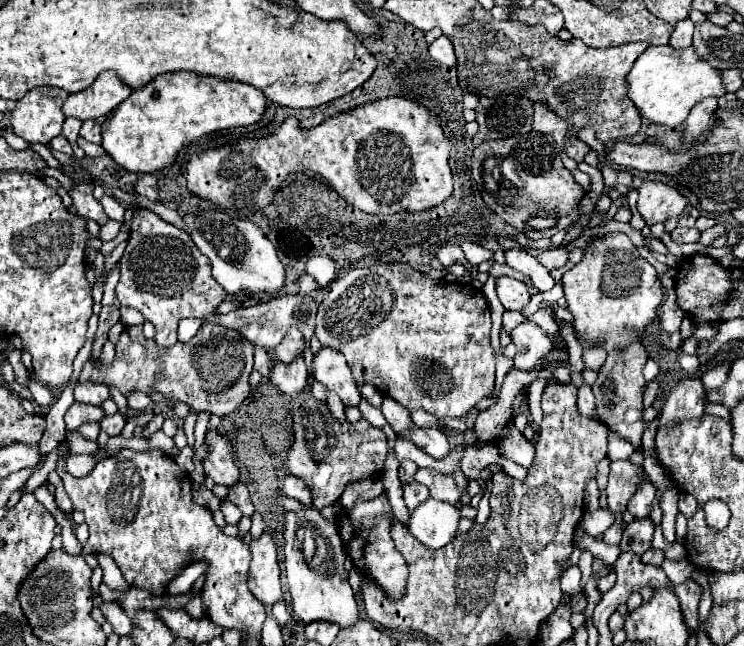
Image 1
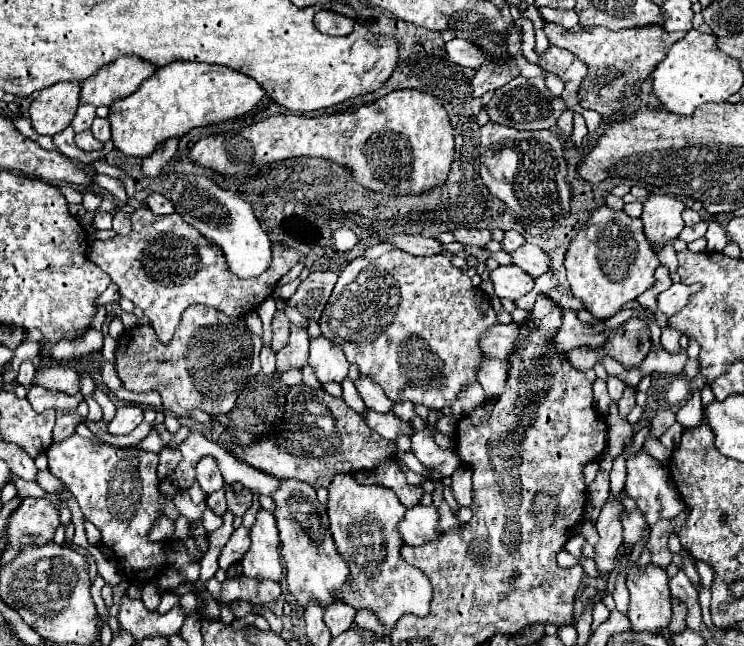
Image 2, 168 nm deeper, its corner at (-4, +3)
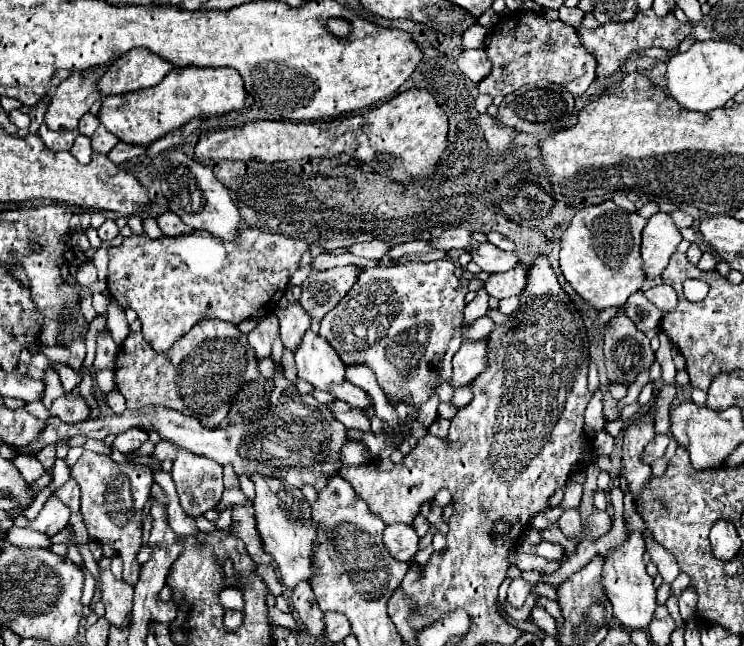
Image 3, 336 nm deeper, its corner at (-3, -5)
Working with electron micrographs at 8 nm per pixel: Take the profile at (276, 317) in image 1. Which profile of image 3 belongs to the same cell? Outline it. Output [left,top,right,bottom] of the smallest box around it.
[298,265,358,321]

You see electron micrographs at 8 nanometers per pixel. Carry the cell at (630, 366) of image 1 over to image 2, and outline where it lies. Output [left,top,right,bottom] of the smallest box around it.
[603,317,653,367]

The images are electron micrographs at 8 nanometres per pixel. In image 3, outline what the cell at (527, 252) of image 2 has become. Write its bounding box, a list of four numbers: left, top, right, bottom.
[472,243,520,273]

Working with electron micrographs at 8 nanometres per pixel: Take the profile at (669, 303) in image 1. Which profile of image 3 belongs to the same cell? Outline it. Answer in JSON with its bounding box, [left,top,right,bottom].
[644,285,678,315]

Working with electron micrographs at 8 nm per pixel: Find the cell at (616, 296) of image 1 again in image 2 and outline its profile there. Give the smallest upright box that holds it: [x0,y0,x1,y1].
[565,205,659,319]

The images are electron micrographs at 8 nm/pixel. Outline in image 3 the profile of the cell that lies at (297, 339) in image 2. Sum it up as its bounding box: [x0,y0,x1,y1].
[278,303,310,351]

